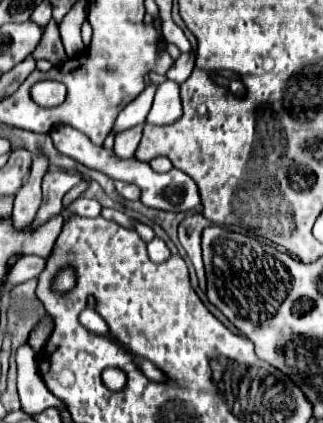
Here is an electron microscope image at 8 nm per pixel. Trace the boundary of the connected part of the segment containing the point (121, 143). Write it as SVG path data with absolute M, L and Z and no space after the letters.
M136 125L136 127L130 127L122 133L118 133L114 139L114 149L112 149L114 155L120 159L132 157L138 143L140 143L140 135L142 135L142 125Z

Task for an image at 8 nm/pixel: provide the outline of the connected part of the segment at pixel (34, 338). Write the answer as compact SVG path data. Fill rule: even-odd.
M38 323L31 331L28 344L35 353L40 353L40 349L42 349L44 343L48 341L50 333L52 333L52 325L50 325L50 323Z

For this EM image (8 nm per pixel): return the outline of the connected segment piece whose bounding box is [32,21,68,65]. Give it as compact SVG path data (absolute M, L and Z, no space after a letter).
M52 21L44 27L44 37L40 39L40 45L34 49L32 55L36 59L48 59L48 61L52 61L52 65L60 65L60 63L68 61L68 55L62 47L60 35L58 35L56 21Z

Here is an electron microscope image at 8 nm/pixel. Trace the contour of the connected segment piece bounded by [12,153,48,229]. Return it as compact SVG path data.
M36 153L34 161L32 161L30 175L28 175L26 183L20 187L20 191L16 193L14 211L12 211L14 227L22 229L22 227L26 227L26 225L30 225L34 221L36 211L38 211L38 207L42 203L40 181L42 181L46 169L48 169L48 157L44 153Z

